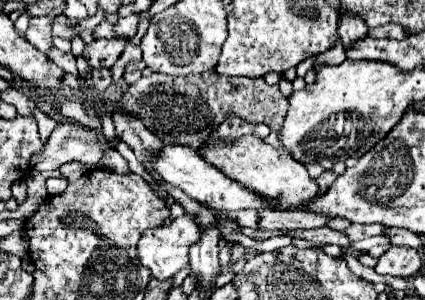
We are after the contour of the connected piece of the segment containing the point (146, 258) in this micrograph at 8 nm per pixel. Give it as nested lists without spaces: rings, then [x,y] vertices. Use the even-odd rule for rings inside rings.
[[[179,216],[171,224],[159,226],[159,228],[149,228],[143,232],[139,244],[137,244],[137,256],[139,262],[151,270],[151,276],[157,280],[169,280],[173,278],[179,270],[183,270],[189,264],[189,248],[199,240],[201,230],[195,224],[193,216]]]

